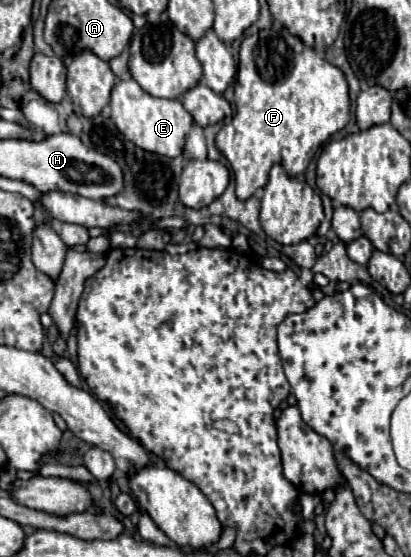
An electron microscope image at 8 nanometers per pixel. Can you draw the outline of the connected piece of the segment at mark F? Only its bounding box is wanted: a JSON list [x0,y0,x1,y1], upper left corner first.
[215,23,350,201]

